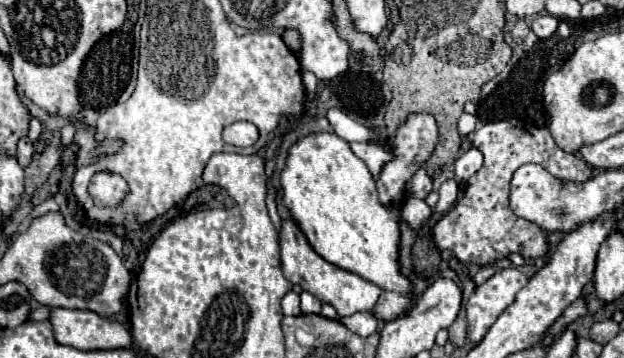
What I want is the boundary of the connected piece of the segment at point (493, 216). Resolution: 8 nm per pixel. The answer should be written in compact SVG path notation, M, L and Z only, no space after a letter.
M506 118L488 122L474 132L472 142L482 154L482 168L466 182L464 196L446 212L432 228L434 244L438 250L452 250L464 264L490 266L498 260L508 258L512 252L522 254L526 260L542 258L550 250L548 232L534 222L516 216L510 208L510 180L522 164L540 164L552 176L564 182L586 182L592 178L592 168L582 160L580 154L568 154L560 150L548 128L530 126L518 118Z

